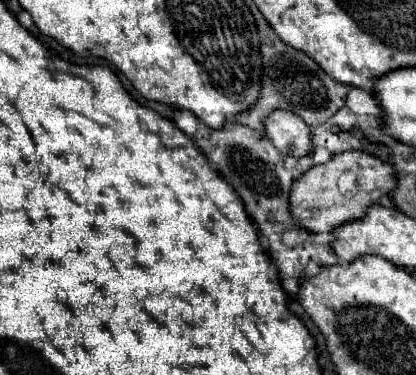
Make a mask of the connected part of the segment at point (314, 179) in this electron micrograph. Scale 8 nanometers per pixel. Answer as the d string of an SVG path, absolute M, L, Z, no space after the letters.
M351 150L333 156L325 164L317 164L309 172L305 172L291 190L291 212L293 218L309 232L333 232L337 226L359 220L365 212L395 190L395 168L381 160L375 154L367 154L361 150Z

